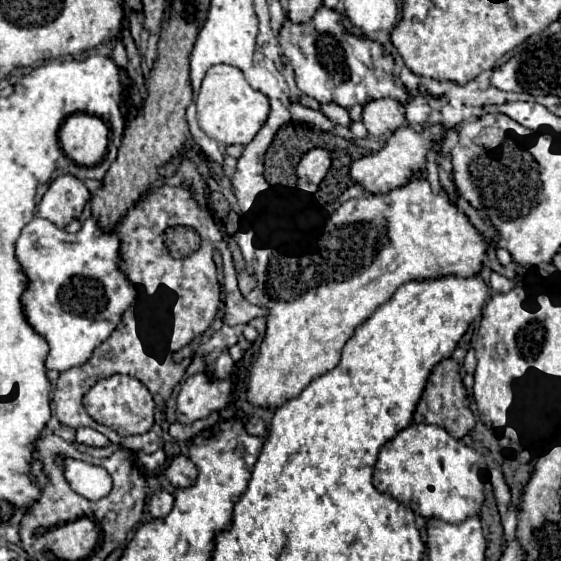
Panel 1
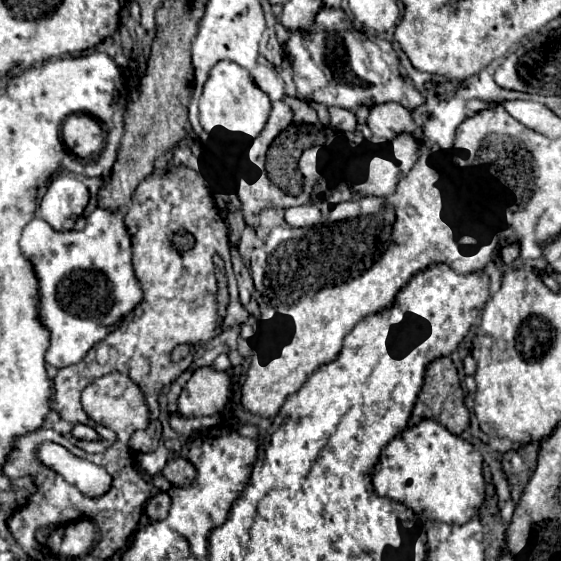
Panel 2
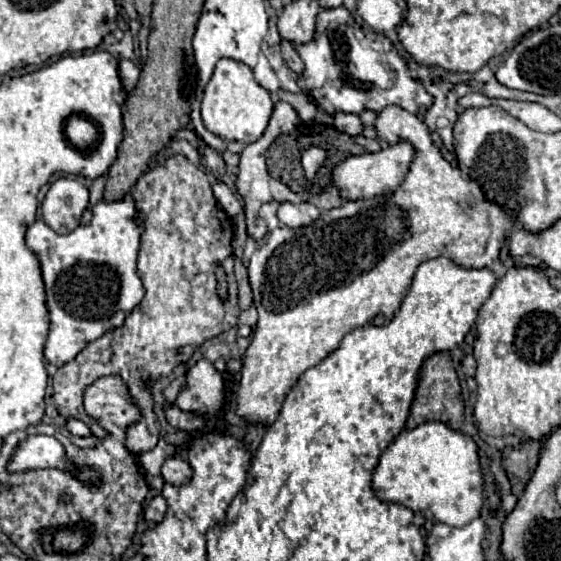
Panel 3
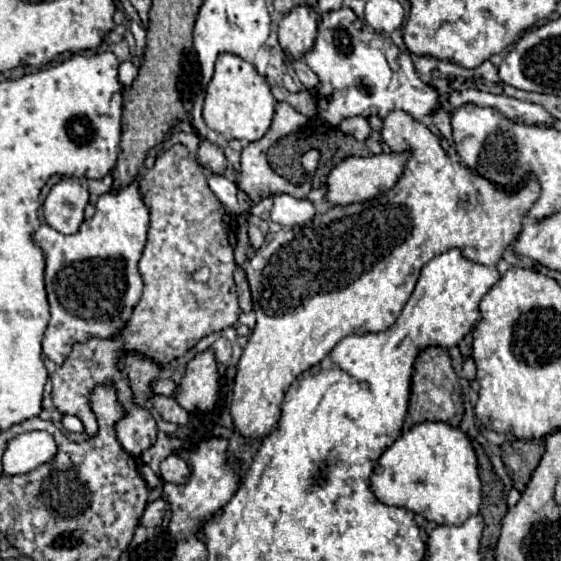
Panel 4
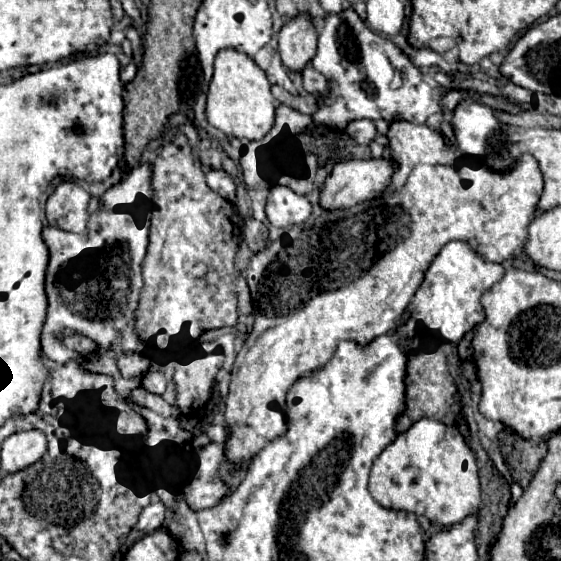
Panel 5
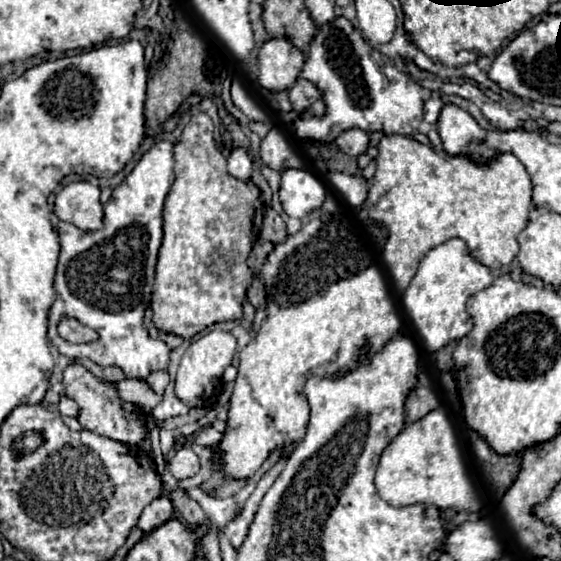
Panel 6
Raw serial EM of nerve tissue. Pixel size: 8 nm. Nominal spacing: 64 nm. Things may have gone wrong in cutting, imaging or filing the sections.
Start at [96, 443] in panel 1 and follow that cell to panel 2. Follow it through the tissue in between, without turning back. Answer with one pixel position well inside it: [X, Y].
[82, 432]

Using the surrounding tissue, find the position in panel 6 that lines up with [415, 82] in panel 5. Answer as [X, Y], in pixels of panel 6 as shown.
[403, 89]

